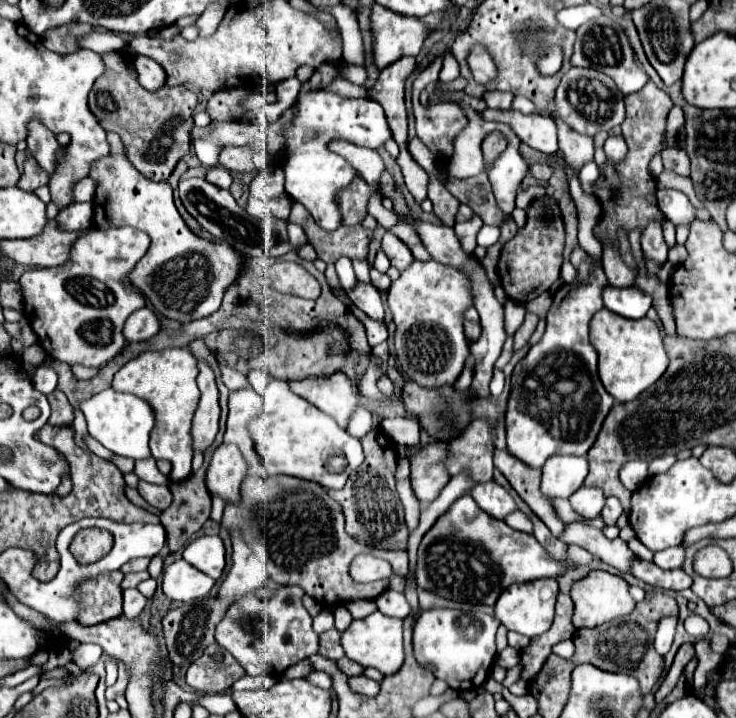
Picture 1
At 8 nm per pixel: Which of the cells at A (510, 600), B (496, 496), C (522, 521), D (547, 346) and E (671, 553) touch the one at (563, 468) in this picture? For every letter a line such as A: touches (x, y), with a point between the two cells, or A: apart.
A: apart
B: apart
C: apart
D: touches (561, 454)
E: apart

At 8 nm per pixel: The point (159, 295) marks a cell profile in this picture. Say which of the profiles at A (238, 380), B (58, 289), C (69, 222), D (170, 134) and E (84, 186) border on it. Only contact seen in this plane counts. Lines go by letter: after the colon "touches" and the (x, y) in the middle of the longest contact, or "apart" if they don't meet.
A: apart
B: touches (139, 259)
C: touches (93, 213)
D: touches (131, 161)
E: touches (96, 185)

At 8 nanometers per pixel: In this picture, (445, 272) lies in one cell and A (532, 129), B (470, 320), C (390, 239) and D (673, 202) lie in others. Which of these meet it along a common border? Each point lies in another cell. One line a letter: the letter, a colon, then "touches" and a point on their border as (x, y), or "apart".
A: apart
B: touches (463, 324)
C: touches (407, 265)
D: apart

